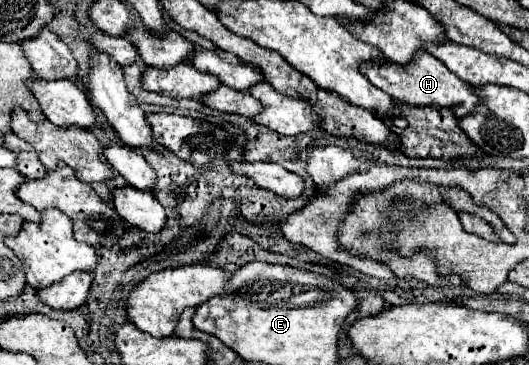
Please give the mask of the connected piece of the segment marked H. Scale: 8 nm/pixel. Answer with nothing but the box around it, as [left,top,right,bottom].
[361,50,477,118]

